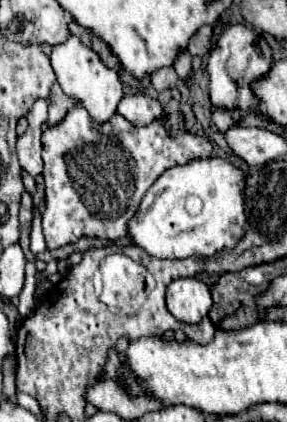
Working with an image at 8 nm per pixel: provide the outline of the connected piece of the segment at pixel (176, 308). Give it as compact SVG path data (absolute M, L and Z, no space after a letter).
M175 279L167 287L167 309L179 321L199 323L211 305L211 289L199 279Z

